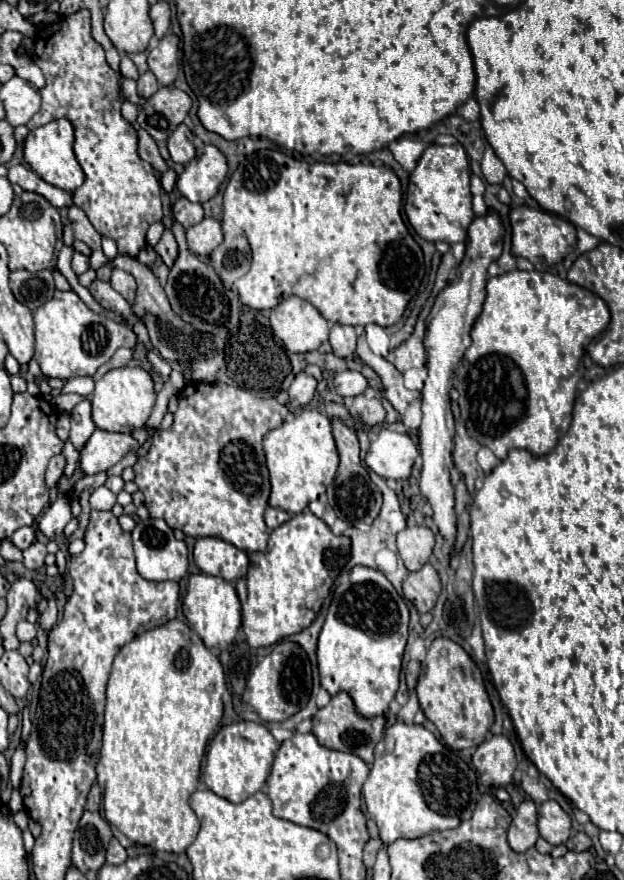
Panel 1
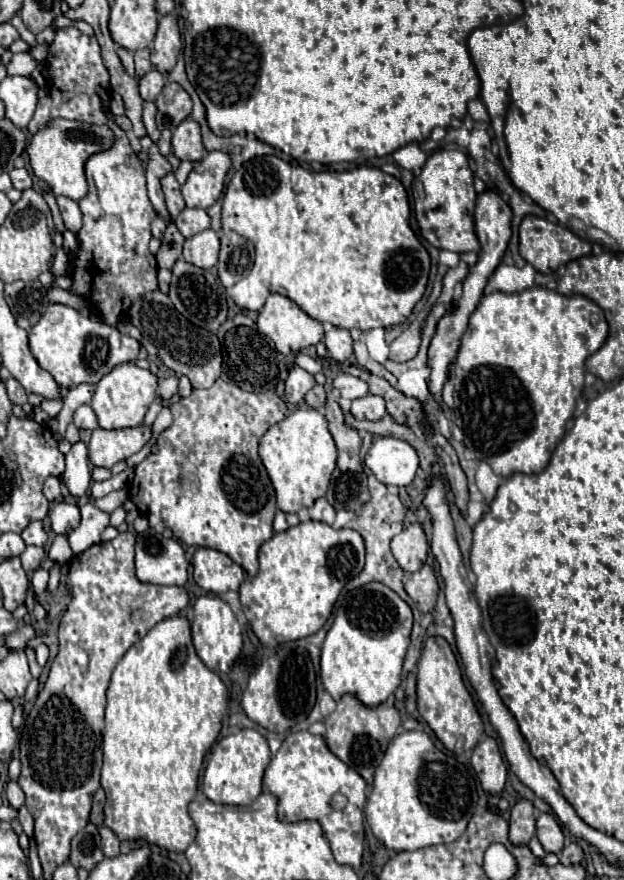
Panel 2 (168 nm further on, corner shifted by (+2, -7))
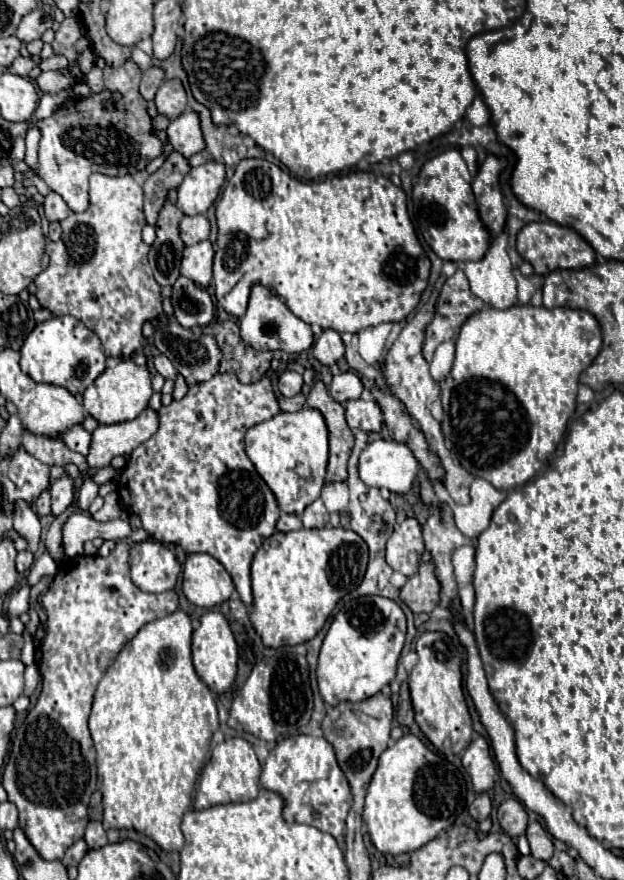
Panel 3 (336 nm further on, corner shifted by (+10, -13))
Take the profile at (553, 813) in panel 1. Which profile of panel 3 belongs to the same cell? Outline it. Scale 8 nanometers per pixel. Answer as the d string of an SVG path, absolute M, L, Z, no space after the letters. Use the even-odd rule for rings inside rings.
M529 821L527 839L529 839L529 845L531 845L531 855L535 859L549 861L553 857L553 841L539 821Z

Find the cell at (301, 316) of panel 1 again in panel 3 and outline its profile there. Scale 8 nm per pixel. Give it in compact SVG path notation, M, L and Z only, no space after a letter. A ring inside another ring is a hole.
M255 285L251 289L249 307L247 313L239 321L241 337L247 345L259 351L285 351L285 353L301 353L313 345L313 331L307 323L303 323L299 317L295 317L289 307L273 295L267 287Z

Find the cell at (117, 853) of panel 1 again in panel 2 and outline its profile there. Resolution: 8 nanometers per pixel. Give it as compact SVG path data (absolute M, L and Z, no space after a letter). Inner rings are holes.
M101 827L99 829L101 833L101 841L103 841L103 853L105 857L111 857L111 855L119 855L119 837L109 829L109 827Z

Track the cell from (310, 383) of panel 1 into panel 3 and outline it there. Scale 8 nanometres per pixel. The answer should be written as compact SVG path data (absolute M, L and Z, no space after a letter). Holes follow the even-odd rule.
M289 369L289 371L285 371L285 373L279 375L279 385L277 387L279 387L279 393L283 397L295 397L297 393L301 393L303 377L297 371Z

